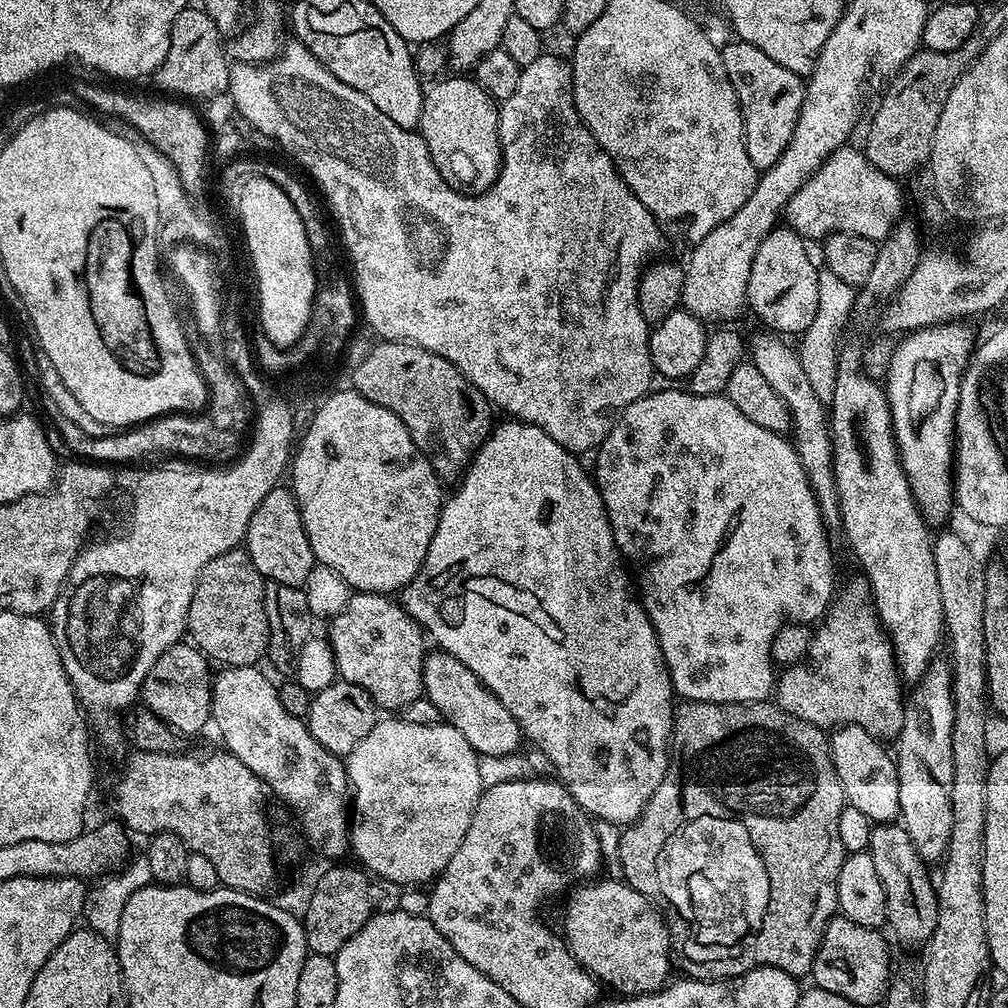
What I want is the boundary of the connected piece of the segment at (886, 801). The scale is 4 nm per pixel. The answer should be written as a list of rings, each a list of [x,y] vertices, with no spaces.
[[[846,724],[837,727],[830,736],[834,770],[842,782],[845,801],[856,812],[861,812],[869,822],[886,824],[900,815],[898,802],[898,774],[893,753],[883,743],[870,735],[862,726]]]

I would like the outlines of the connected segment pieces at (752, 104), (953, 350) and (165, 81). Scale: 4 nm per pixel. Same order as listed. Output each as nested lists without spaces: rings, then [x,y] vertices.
[[[739,38],[733,41],[733,44],[720,48],[720,57],[744,115],[746,154],[750,154],[750,162],[754,162],[757,173],[761,174],[778,162],[794,134],[806,84],[801,76],[786,70],[786,66],[778,66],[774,58],[762,54],[758,46]]]
[[[943,322],[931,324],[928,328],[918,328],[915,332],[907,333],[900,345],[891,349],[887,362],[886,379],[882,387],[888,395],[889,413],[892,416],[892,435],[896,438],[896,449],[900,452],[900,461],[904,467],[904,473],[908,476],[908,485],[912,488],[912,497],[916,500],[916,506],[920,509],[925,521],[940,520],[954,504],[954,437],[956,434],[956,406],[960,393],[960,380],[964,377],[964,369],[972,358],[974,343],[972,344],[972,332],[964,322]]]
[[[189,6],[182,13],[182,23],[173,31],[170,50],[153,75],[160,88],[172,90],[173,95],[195,100],[198,96],[216,98],[228,88],[230,62],[213,20],[203,9]]]

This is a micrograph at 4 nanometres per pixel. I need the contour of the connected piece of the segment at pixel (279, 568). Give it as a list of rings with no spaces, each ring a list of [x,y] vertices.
[[[287,487],[272,488],[270,494],[258,502],[254,514],[250,514],[242,544],[265,581],[282,583],[294,589],[299,589],[307,582],[307,575],[314,565],[312,547],[302,526],[302,514],[298,510],[296,497]]]

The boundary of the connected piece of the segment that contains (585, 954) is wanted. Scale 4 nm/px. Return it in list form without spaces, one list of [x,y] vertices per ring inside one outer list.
[[[602,878],[584,882],[581,888],[573,887],[567,893],[568,901],[564,904],[564,932],[572,957],[591,972],[601,985],[609,984],[617,988],[617,993],[624,996],[643,996],[646,992],[657,992],[659,988],[669,983],[668,971],[673,971],[674,960],[670,955],[672,943],[668,937],[668,925],[664,923],[661,909],[657,908],[647,896],[634,890],[623,879]]]

